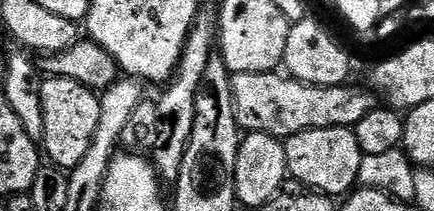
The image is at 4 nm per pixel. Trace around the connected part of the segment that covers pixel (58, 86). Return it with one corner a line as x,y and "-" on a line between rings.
49,77
43,85
44,139
41,142
48,160
63,170
74,169
94,138
99,123
100,96
77,80

